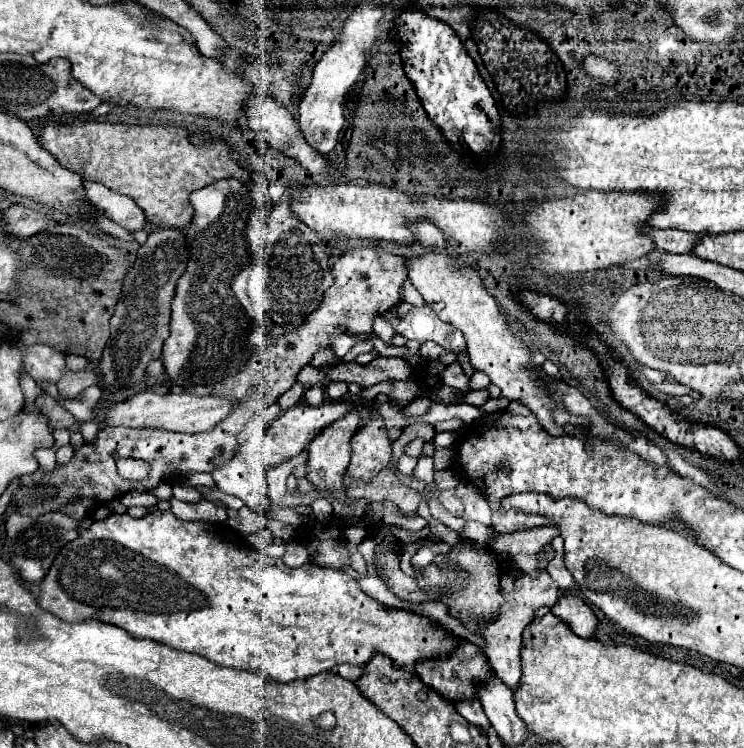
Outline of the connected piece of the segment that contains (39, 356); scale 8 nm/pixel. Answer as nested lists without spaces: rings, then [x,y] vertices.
[[[35,344],[35,346],[23,346],[27,352],[25,358],[25,372],[37,380],[37,382],[53,382],[57,384],[65,372],[65,356],[61,352],[57,352],[55,348],[43,346],[43,344]]]

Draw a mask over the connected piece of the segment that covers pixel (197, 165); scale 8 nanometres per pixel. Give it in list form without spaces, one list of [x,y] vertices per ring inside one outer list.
[[[97,120],[47,124],[41,130],[41,144],[63,168],[133,198],[155,226],[187,226],[193,214],[189,194],[215,180],[239,178],[247,182],[247,172],[233,162],[223,144],[209,142],[205,146],[193,146],[189,142],[189,132],[175,124],[131,126]]]

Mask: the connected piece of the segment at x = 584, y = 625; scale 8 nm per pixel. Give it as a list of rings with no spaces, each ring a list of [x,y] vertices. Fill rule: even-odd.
[[[561,596],[559,602],[551,608],[555,616],[559,616],[569,628],[581,638],[595,638],[597,632],[597,618],[593,610],[579,600],[577,596]]]

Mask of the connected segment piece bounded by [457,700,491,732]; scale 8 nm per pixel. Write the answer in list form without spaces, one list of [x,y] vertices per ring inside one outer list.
[[[477,700],[457,702],[457,710],[465,716],[465,720],[469,724],[475,724],[477,728],[483,728],[483,732],[489,732],[491,722],[485,718],[485,712],[483,712],[483,708],[481,708],[481,704]]]

